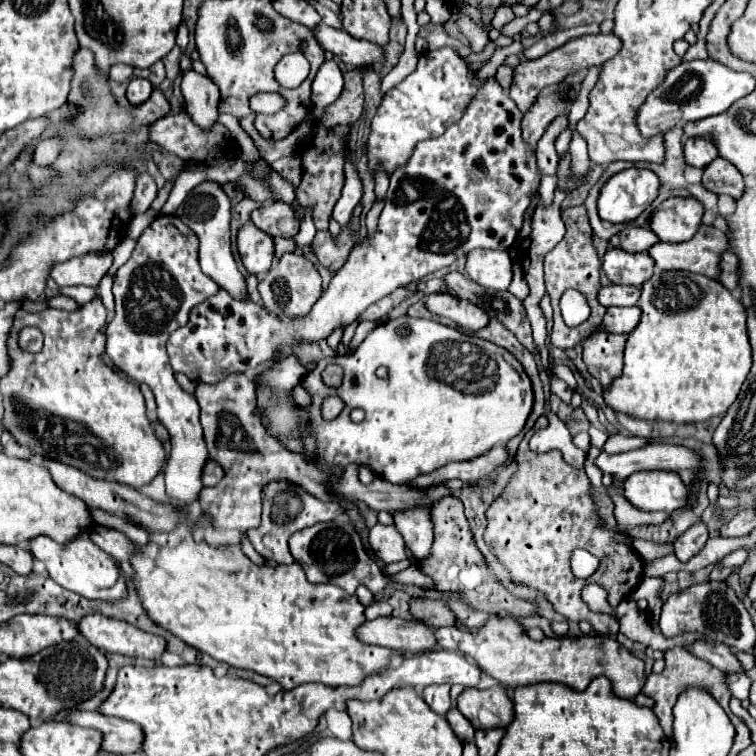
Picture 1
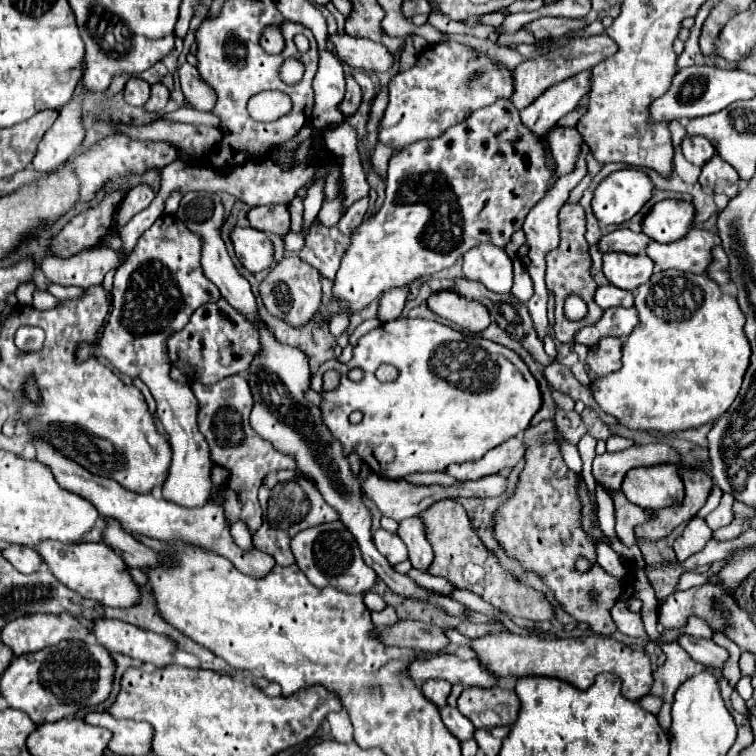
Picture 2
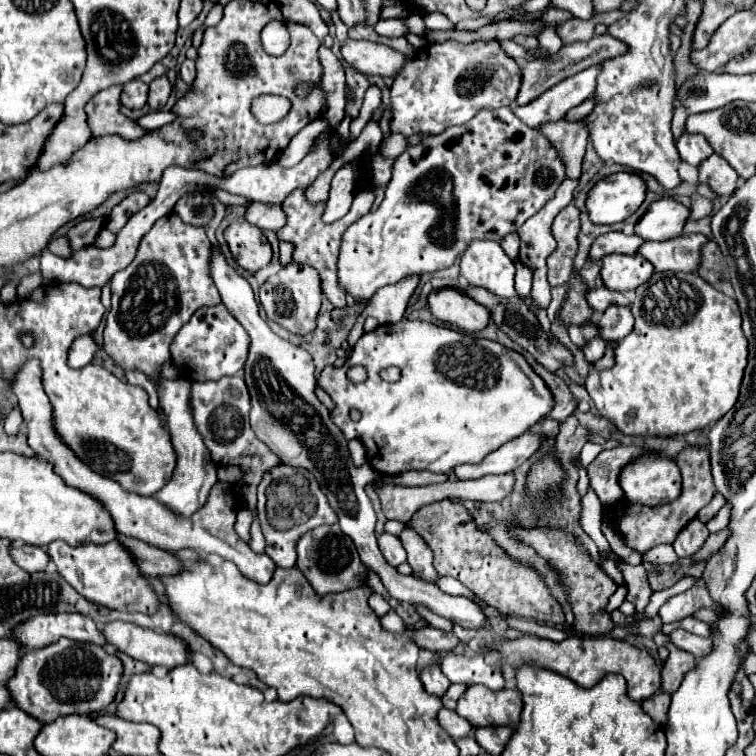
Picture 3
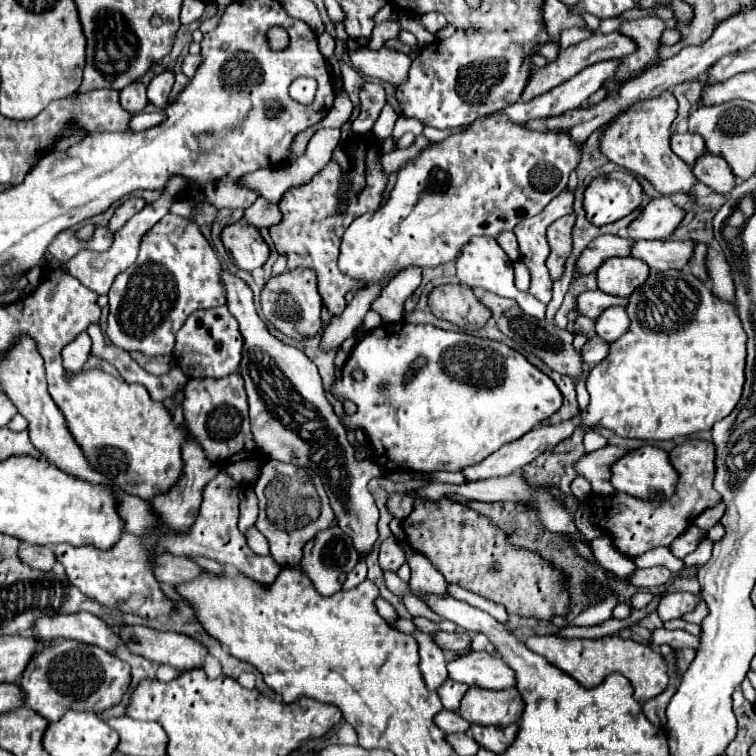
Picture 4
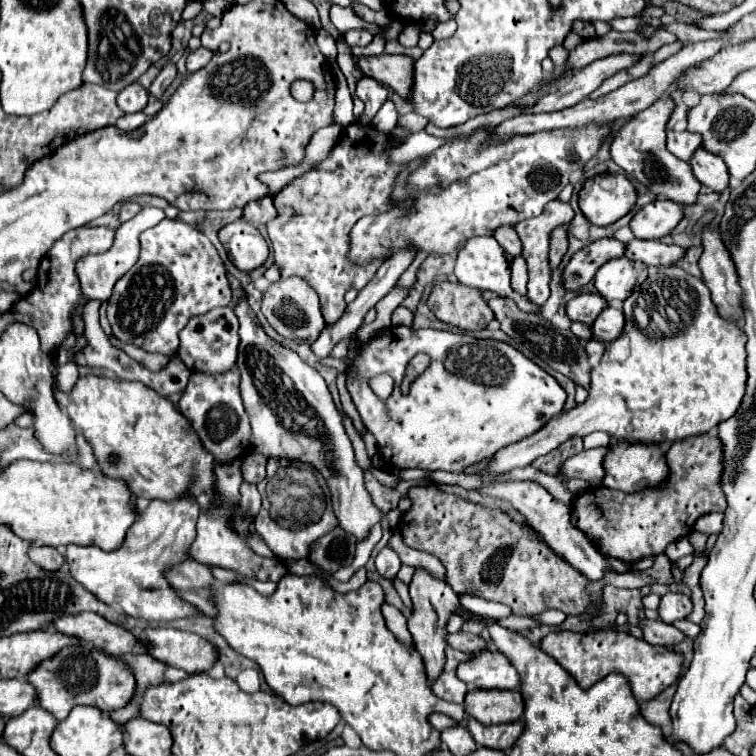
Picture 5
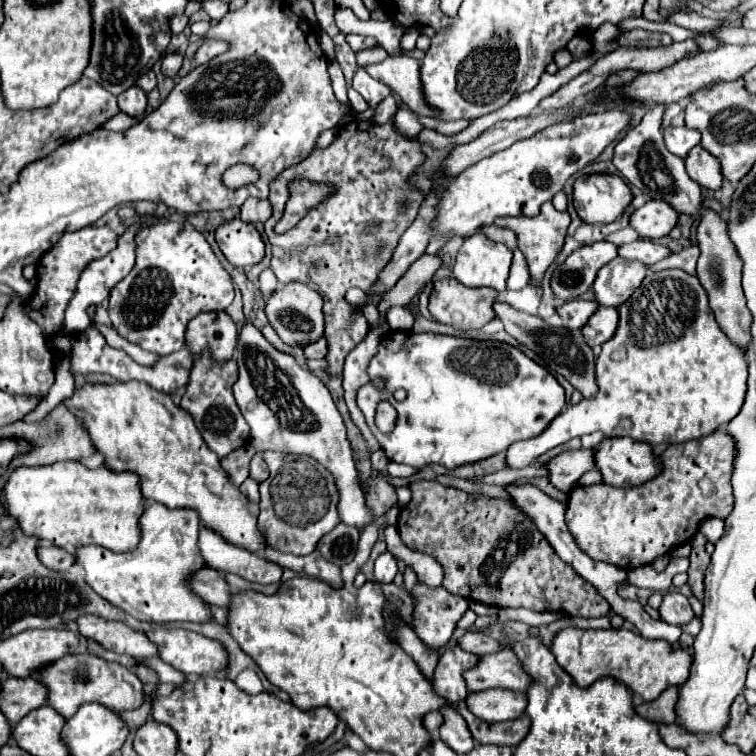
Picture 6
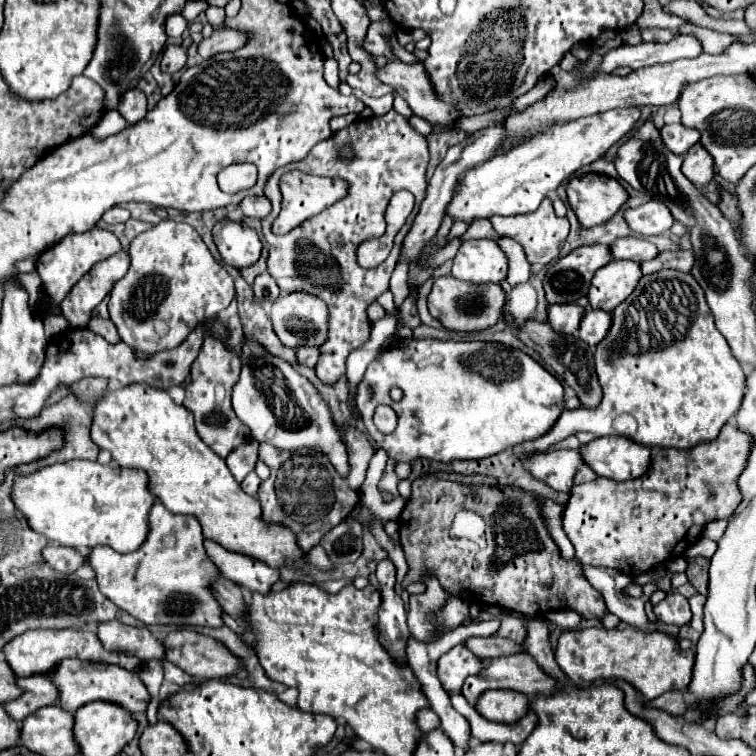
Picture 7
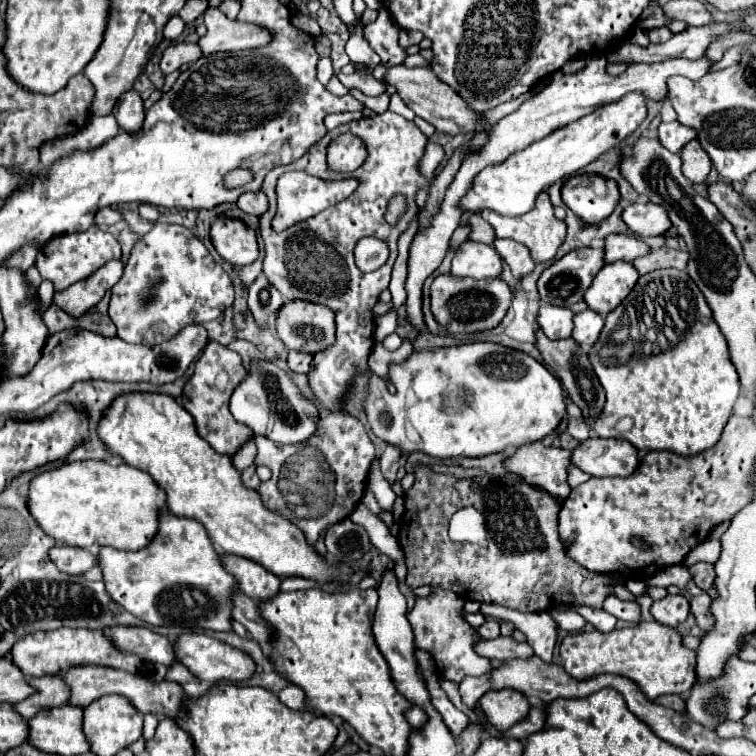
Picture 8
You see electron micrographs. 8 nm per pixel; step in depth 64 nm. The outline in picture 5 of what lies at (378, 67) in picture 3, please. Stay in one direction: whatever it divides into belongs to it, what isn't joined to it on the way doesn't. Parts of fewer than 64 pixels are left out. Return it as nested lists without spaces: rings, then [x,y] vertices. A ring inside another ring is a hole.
[[[382,54],[374,58],[360,58],[358,68],[362,70],[362,74],[392,88],[406,102],[410,100],[414,84],[414,60],[410,56]]]

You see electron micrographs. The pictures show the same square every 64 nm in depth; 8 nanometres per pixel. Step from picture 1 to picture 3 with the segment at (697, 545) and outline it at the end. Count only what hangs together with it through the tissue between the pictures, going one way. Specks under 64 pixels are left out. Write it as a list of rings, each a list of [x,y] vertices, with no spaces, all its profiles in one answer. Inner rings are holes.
[[[696,518],[696,520],[692,520],[686,528],[682,528],[682,532],[680,532],[680,536],[676,536],[676,540],[674,540],[674,550],[676,550],[676,554],[678,554],[678,558],[688,558],[688,556],[692,556],[702,544],[704,544],[704,540],[708,538],[708,530],[706,530],[706,526]]]

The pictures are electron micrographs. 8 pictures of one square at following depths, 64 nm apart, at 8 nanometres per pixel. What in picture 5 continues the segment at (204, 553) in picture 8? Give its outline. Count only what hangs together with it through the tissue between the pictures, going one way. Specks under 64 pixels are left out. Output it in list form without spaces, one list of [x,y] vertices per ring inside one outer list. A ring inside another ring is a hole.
[[[152,500],[128,530],[126,542],[120,550],[104,552],[98,546],[68,546],[66,560],[70,574],[98,600],[104,600],[108,606],[116,602],[128,616],[134,618],[160,622],[198,616],[202,612],[194,604],[182,600],[166,578],[168,570],[192,558],[190,546],[196,538],[198,516],[200,508],[196,500],[174,500],[172,504],[166,504],[164,500]]]

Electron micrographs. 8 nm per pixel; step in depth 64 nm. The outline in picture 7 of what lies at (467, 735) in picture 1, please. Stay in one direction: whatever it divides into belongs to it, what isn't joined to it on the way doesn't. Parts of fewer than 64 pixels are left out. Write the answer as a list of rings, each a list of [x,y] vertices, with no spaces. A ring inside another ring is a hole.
[[[422,708],[422,710],[416,714],[416,724],[418,724],[418,728],[426,734],[426,732],[430,732],[430,730],[434,730],[434,728],[440,726],[440,718],[438,718],[430,708]]]

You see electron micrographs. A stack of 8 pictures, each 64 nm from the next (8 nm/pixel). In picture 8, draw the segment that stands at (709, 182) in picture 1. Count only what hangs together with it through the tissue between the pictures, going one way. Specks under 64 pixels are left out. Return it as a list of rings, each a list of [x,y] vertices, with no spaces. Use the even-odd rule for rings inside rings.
[[[690,140],[682,148],[680,156],[682,156],[682,172],[684,172],[684,176],[690,182],[694,182],[694,184],[704,182],[708,172],[710,172],[710,168],[712,168],[712,162],[710,162],[708,154],[702,150],[700,142],[698,140]]]

